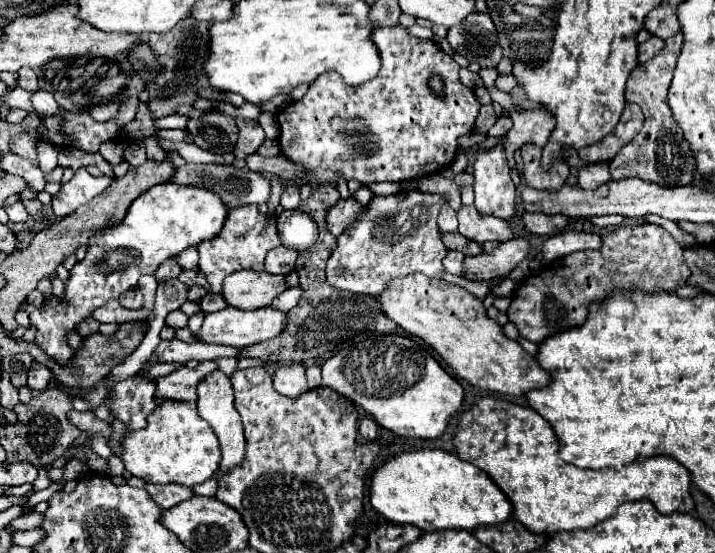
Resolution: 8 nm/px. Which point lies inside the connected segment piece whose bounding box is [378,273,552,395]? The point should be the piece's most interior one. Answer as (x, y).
(454, 323)

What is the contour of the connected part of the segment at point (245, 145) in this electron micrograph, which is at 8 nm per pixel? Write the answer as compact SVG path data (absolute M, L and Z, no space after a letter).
M242 119L238 123L238 129L240 129L238 151L234 151L234 155L238 159L242 159L242 155L252 155L258 149L258 145L262 145L266 135L264 135L264 129L258 123L254 123L254 121L246 123L246 119Z

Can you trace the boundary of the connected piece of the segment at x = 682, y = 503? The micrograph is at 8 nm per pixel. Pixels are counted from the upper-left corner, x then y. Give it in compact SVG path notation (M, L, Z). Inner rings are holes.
M484 397L476 401L468 411L460 415L460 425L456 429L454 445L458 451L458 457L462 461L468 461L482 471L486 471L492 481L506 493L506 497L514 505L514 517L520 519L520 523L534 531L534 533L548 533L554 535L558 531L574 531L574 529L590 529L602 519L608 519L614 515L616 507L624 501L638 501L638 499L650 499L658 511L662 513L692 513L694 511L694 499L690 495L690 471L682 467L674 457L658 455L648 457L638 463L638 469L632 467L630 473L606 469L606 471L588 471L574 465L568 465L562 461L558 453L558 437L554 435L552 425L540 417L536 411L506 403L500 399Z

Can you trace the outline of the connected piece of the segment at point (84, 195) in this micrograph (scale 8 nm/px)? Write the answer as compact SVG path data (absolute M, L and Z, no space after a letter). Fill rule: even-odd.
M78 169L74 177L62 185L60 193L52 197L52 211L56 217L74 213L80 205L92 201L112 183L110 177L92 177L86 169Z

